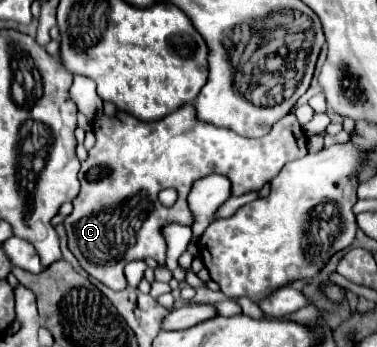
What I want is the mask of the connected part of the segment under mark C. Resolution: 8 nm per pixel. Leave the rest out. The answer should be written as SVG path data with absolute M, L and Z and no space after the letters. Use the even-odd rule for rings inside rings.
M194 105L180 107L180 111L156 123L142 123L120 111L114 119L102 115L94 123L94 133L96 145L88 151L78 173L82 187L72 201L74 211L62 225L68 235L68 249L82 269L114 291L126 287L124 267L130 261L150 257L164 265L166 243L160 229L172 221L192 223L186 197L196 179L210 173L228 175L232 179L232 195L242 195L262 189L286 163L308 153L306 135L294 113L276 121L272 131L260 139L240 137L234 131L200 123ZM168 187L178 191L178 201L172 207L164 207L158 201L158 193Z

